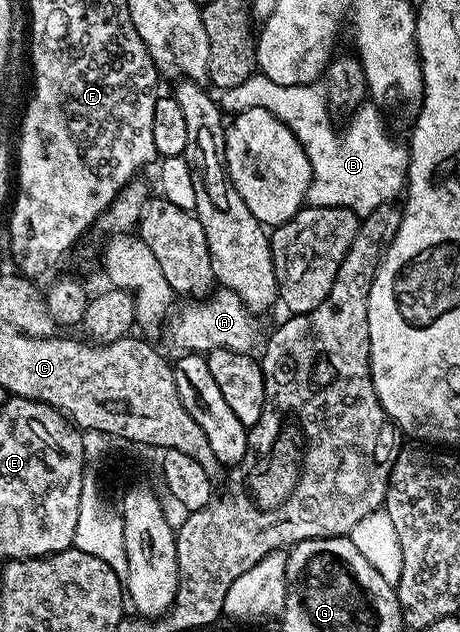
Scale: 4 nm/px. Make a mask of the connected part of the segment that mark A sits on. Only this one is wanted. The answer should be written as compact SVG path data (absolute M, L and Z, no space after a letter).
M220 286L211 294L203 297L202 302L199 299L192 298L184 303L186 304L181 306L180 313L178 313L178 308L178 311L171 317L170 323L167 325L173 342L176 343L178 347L184 348L180 350L188 354L207 354L215 350L215 348L225 348L226 350L246 353L253 351L252 347L255 346L256 339L260 336L260 324L256 321L259 319L242 303L238 298L238 294L234 294L229 288Z

